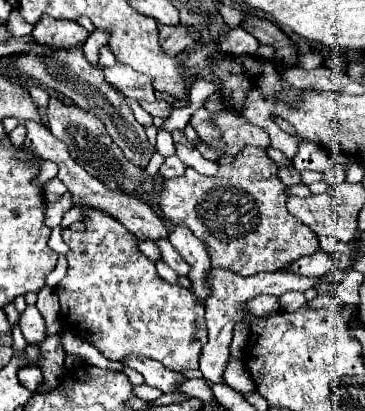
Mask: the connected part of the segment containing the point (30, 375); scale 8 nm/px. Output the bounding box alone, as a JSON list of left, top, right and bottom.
[18,368,42,392]

